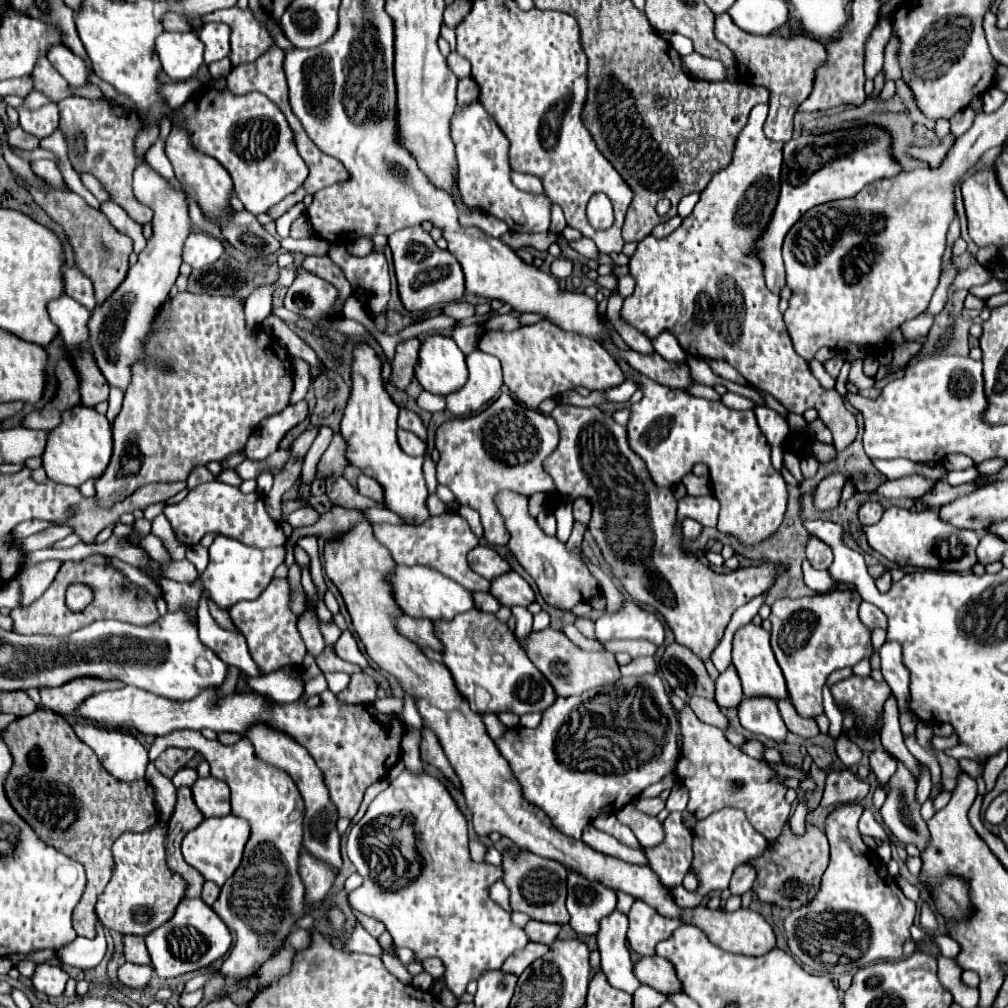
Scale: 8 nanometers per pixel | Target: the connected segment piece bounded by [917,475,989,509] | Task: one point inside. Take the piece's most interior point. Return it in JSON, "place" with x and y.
{"place":[941,493]}

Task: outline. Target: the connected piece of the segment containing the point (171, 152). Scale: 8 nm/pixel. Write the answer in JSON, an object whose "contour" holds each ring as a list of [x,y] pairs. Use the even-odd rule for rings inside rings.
{"contour":[[[175,127],[171,129],[171,135],[165,141],[165,153],[175,169],[175,177],[181,183],[183,191],[197,201],[197,205],[201,207],[203,215],[207,219],[217,219],[217,221],[227,221],[233,215],[231,209],[231,193],[233,193],[233,183],[231,183],[231,175],[211,157],[199,155],[197,151],[193,151],[191,143],[189,143],[189,135],[185,129]]]}

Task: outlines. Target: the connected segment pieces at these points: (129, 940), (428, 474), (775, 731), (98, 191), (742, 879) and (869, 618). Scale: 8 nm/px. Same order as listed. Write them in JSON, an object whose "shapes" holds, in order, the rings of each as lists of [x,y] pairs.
{"shapes":[[[[123,937],[123,943],[125,943],[125,957],[127,961],[131,963],[137,963],[137,965],[149,965],[151,959],[149,959],[149,951],[145,947],[145,939],[143,937]]],[[[426,451],[425,453],[423,474],[426,481],[427,489],[429,489],[429,493],[435,493],[435,487],[437,487],[436,464],[432,461],[428,451]]],[[[769,697],[743,699],[739,703],[739,721],[747,731],[769,737],[773,741],[785,741],[789,735],[789,729],[779,715],[777,701]]],[[[83,171],[83,175],[79,173],[79,177],[81,177],[83,185],[85,185],[85,187],[87,187],[99,201],[107,201],[107,199],[109,199],[109,195],[107,195],[107,191],[103,189],[103,185],[101,185],[91,173],[85,173],[85,171]]],[[[743,863],[733,871],[729,890],[733,895],[743,895],[753,887],[755,879],[757,879],[757,869],[751,863]]],[[[861,601],[861,607],[859,607],[859,619],[861,623],[869,629],[869,631],[875,631],[875,629],[887,629],[887,615],[881,615],[881,609],[867,603],[867,601]]]]}

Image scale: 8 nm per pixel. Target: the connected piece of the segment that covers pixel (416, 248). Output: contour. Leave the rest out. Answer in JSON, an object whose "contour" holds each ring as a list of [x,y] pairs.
{"contour":[[[407,227],[401,231],[395,231],[389,237],[389,247],[393,251],[393,263],[395,263],[395,275],[399,283],[399,295],[407,311],[421,313],[433,307],[439,307],[443,303],[459,301],[465,293],[465,277],[461,263],[457,257],[447,251],[439,249],[433,237],[421,227]]]}

